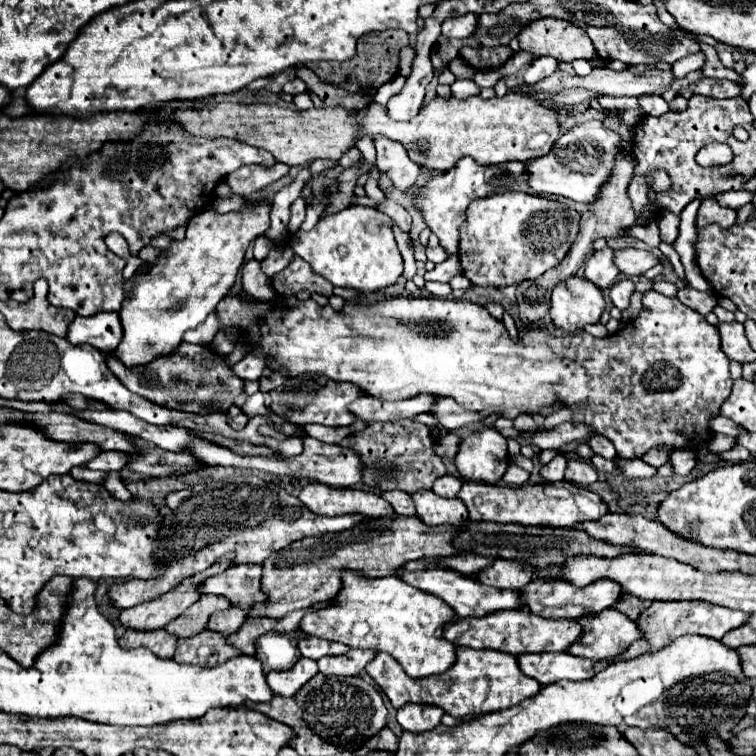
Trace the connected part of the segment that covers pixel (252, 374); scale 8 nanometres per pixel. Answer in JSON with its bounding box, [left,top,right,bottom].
[233,355,263,381]

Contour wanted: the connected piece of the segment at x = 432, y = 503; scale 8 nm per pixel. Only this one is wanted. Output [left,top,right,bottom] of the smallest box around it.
[411,491,467,525]

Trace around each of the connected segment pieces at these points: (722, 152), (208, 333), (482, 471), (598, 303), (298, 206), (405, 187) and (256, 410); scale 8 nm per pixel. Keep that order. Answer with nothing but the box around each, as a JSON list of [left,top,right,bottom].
[[697,143,733,167],[182,313,219,345],[455,429,509,485],[551,277,603,333],[287,197,305,233],[375,135,421,193],[241,391,271,417]]

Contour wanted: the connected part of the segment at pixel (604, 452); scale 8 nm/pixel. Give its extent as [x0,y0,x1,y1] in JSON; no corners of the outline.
[587,435,617,459]

